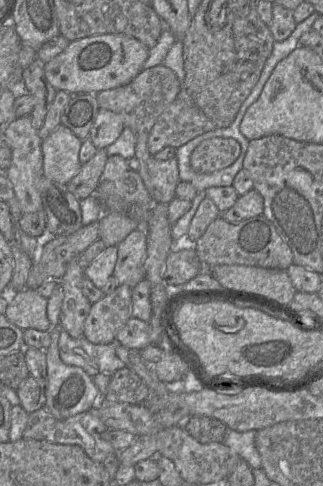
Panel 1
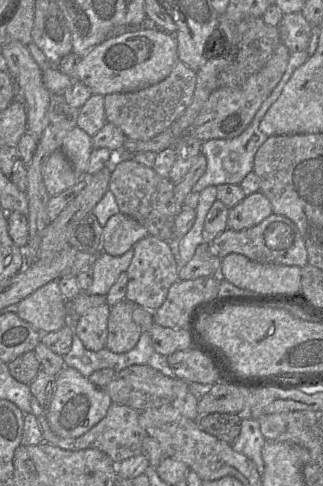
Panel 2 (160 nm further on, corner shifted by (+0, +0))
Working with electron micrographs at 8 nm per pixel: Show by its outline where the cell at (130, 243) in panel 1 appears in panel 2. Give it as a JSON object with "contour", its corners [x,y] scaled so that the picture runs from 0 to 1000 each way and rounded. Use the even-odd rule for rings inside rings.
{"contour":[[[458,481],[412,506],[412,531],[390,556],[396,572],[390,617],[480,640],[514,615],[523,593],[554,576],[554,549],[523,498]]]}

